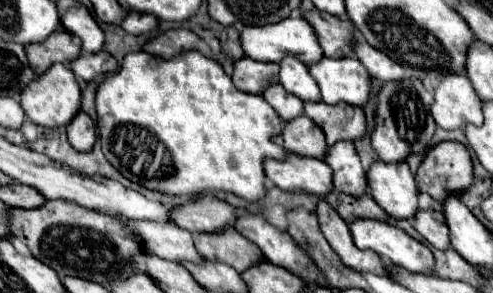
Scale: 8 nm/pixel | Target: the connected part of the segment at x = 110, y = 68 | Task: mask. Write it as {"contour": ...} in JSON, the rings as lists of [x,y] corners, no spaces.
{"contour":[[[99,50],[95,54],[81,54],[79,58],[69,62],[69,68],[79,80],[97,80],[107,74],[113,74],[119,64],[109,52]]]}

